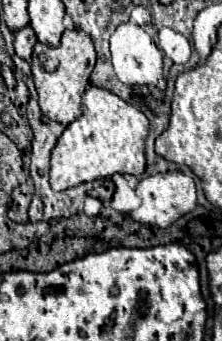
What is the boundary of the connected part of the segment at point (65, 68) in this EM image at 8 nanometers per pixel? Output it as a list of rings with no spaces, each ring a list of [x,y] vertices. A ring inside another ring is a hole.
[[[67,29],[59,47],[47,47],[37,43],[33,49],[31,73],[39,93],[39,107],[49,119],[69,125],[83,115],[83,91],[89,87],[89,75],[95,67],[95,47],[87,33],[79,29]]]

